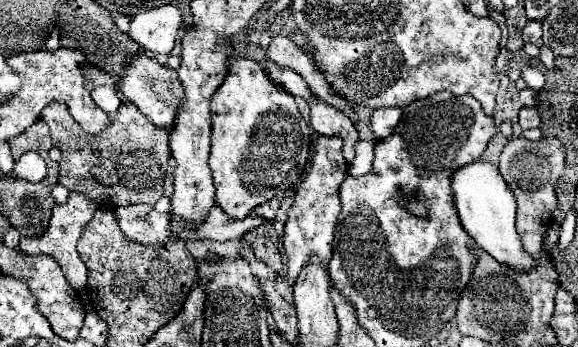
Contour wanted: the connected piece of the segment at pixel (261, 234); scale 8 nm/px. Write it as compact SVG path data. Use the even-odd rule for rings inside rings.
M274 224L250 230L248 234L244 234L244 240L250 244L256 258L268 264L270 268L274 268L276 272L286 268L286 260L282 254L282 238Z

